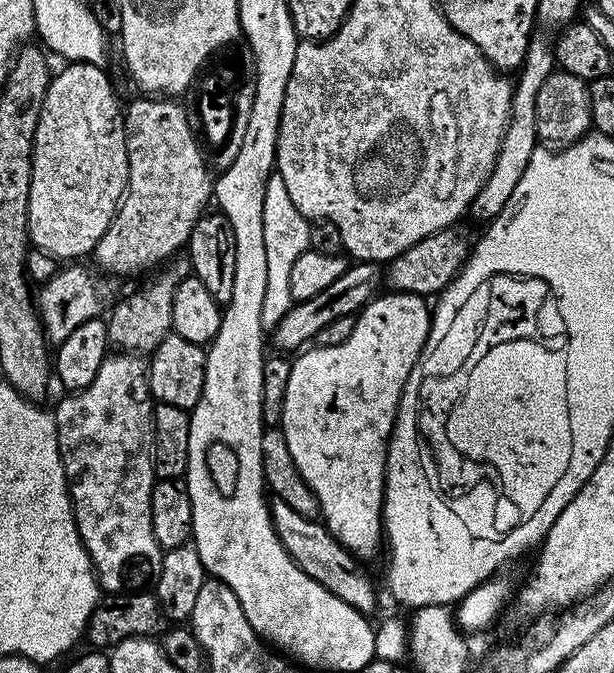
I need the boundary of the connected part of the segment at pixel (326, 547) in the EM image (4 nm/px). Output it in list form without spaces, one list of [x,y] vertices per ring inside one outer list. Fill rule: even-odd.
[[[273,495],[270,500],[270,511],[272,513],[272,525],[290,558],[314,582],[326,586],[330,594],[342,598],[350,606],[354,606],[359,612],[372,614],[376,608],[376,588],[372,585],[367,574],[363,572],[361,561],[357,560],[347,548],[343,548],[330,534],[330,530],[320,521],[302,518],[294,506],[286,506],[282,498]]]

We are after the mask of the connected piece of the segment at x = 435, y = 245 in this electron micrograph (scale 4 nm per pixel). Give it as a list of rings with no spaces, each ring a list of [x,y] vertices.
[[[460,226],[443,228],[430,234],[430,238],[422,238],[422,242],[410,246],[410,250],[402,250],[402,254],[393,258],[383,269],[383,283],[393,292],[405,292],[425,298],[435,297],[447,288],[451,280],[455,280],[468,260],[469,251],[470,239],[468,240]]]

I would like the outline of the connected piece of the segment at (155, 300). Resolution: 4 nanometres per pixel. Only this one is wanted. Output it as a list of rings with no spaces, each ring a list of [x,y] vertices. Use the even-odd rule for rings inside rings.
[[[173,255],[170,262],[165,263],[155,273],[157,276],[149,284],[144,284],[137,292],[132,292],[129,296],[122,297],[113,306],[112,313],[110,313],[110,308],[106,316],[109,345],[121,352],[130,352],[133,354],[151,354],[155,352],[156,347],[172,332],[174,290],[180,285],[181,280],[189,275],[189,272],[190,261],[187,255]]]

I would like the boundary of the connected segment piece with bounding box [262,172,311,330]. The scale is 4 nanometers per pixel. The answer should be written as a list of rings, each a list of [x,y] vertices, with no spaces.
[[[274,172],[268,179],[266,199],[263,203],[263,234],[265,235],[266,263],[269,265],[265,301],[262,302],[262,324],[266,330],[275,328],[292,308],[294,301],[290,294],[291,267],[309,249],[310,232],[310,222],[294,206],[282,176]]]

